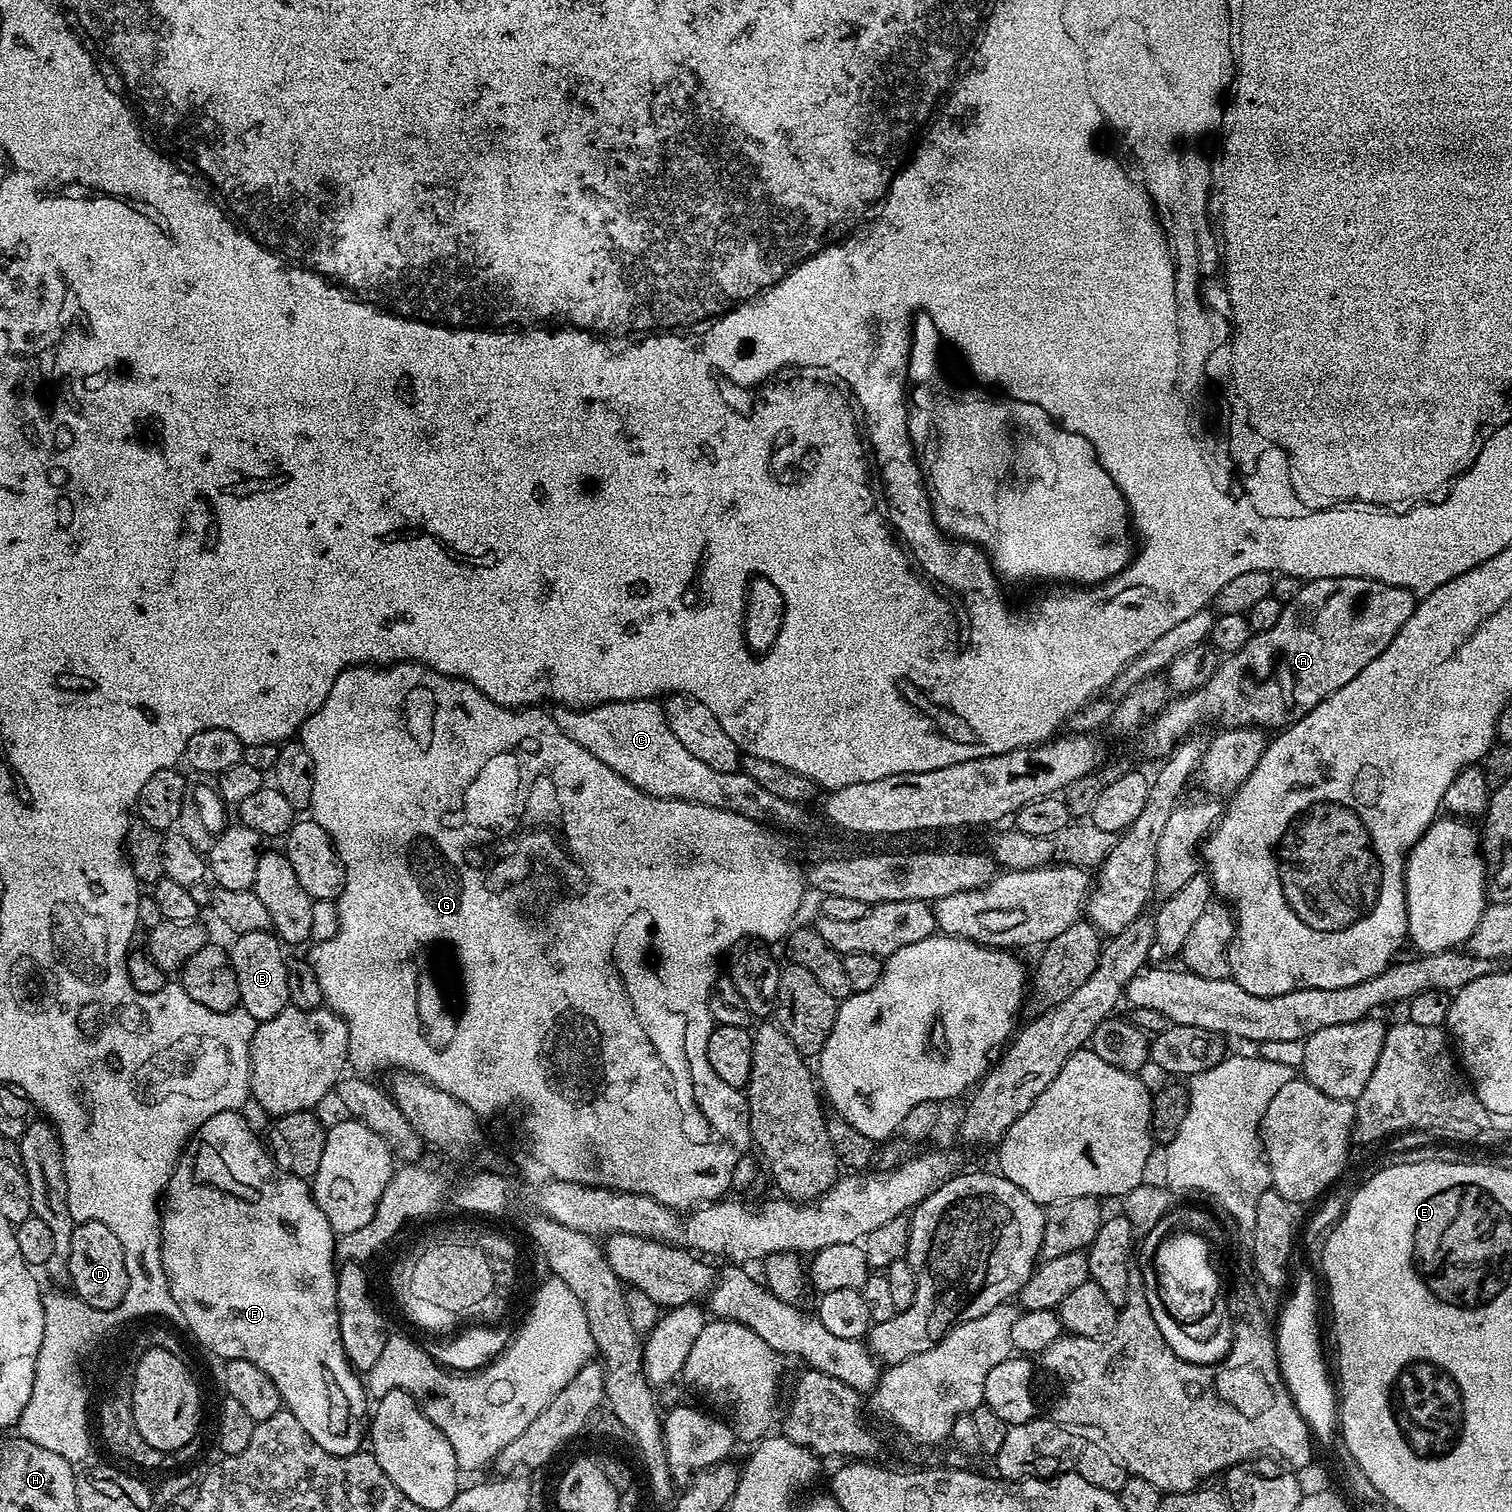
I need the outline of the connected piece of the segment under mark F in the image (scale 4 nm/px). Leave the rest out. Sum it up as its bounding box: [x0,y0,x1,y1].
[160,1111,370,1456]

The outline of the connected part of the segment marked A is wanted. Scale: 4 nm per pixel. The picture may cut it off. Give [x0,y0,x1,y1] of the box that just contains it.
[1148,576,1417,758]

